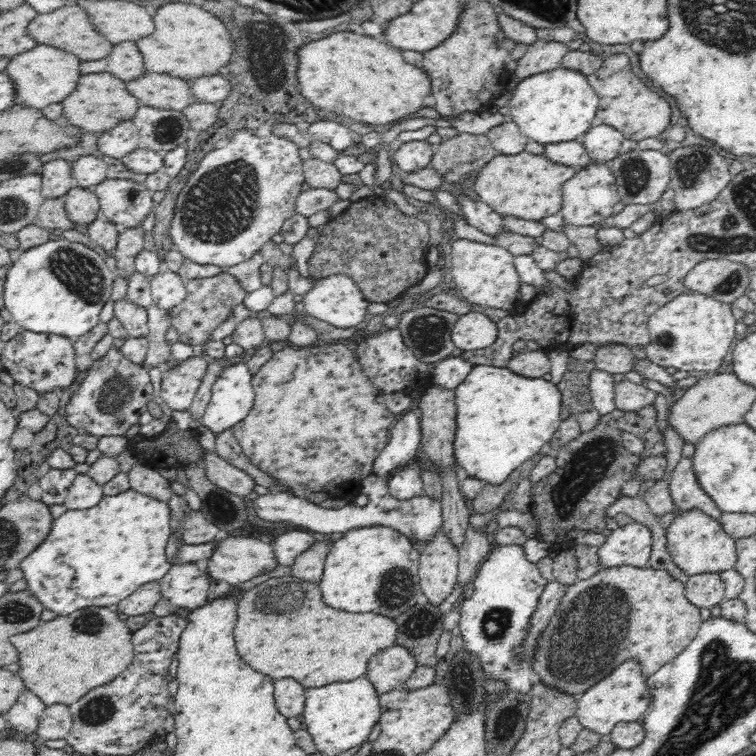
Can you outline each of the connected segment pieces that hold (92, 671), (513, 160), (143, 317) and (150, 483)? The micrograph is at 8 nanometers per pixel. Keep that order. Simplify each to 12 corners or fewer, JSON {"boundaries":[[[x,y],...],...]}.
{"boundaries":[[[91,606],[11,637],[17,675],[70,706],[128,669],[132,633]],[[497,154],[474,191],[502,217],[559,214],[577,173],[545,155]],[[113,301],[114,318],[128,338],[149,333],[147,308]],[[145,464],[129,472],[132,490],[166,504],[170,483]]]}

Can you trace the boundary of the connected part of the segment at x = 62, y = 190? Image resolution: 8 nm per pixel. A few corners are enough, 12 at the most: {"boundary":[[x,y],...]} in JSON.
{"boundary":[[44,163],[41,188],[45,199],[64,197],[77,184],[72,164]]}

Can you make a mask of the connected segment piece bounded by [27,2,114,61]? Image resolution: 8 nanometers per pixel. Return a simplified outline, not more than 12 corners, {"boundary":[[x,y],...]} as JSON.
{"boundary":[[73,2],[38,13],[27,31],[38,45],[82,61],[106,58],[114,44]]}

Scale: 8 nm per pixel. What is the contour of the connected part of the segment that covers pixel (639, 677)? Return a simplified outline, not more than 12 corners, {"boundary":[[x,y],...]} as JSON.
{"boundary":[[637,660],[578,695],[574,716],[607,739],[650,704]]}

